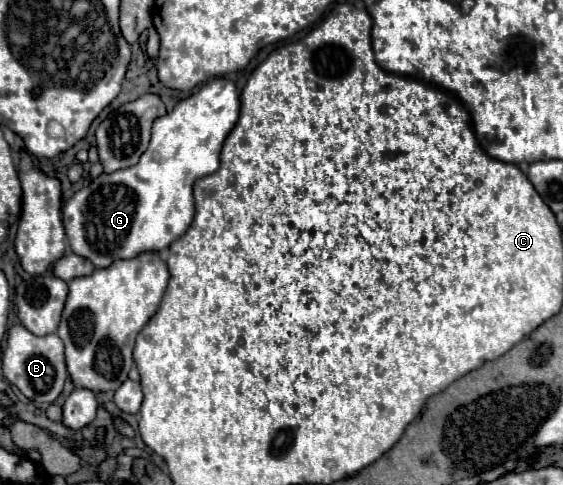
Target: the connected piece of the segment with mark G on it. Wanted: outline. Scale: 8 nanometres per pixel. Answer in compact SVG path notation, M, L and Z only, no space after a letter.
M217 77L207 81L191 97L179 101L171 113L155 119L149 149L143 153L137 165L115 171L111 175L101 173L97 181L79 189L65 203L63 225L65 225L71 249L81 257L91 259L95 267L107 267L115 261L115 257L129 259L145 251L167 249L171 241L175 241L189 229L195 213L193 183L195 179L211 175L219 169L219 153L221 153L223 141L227 139L227 135L231 133L231 129L239 119L239 109L241 109L241 101L239 101L239 91L235 83L229 79Z

